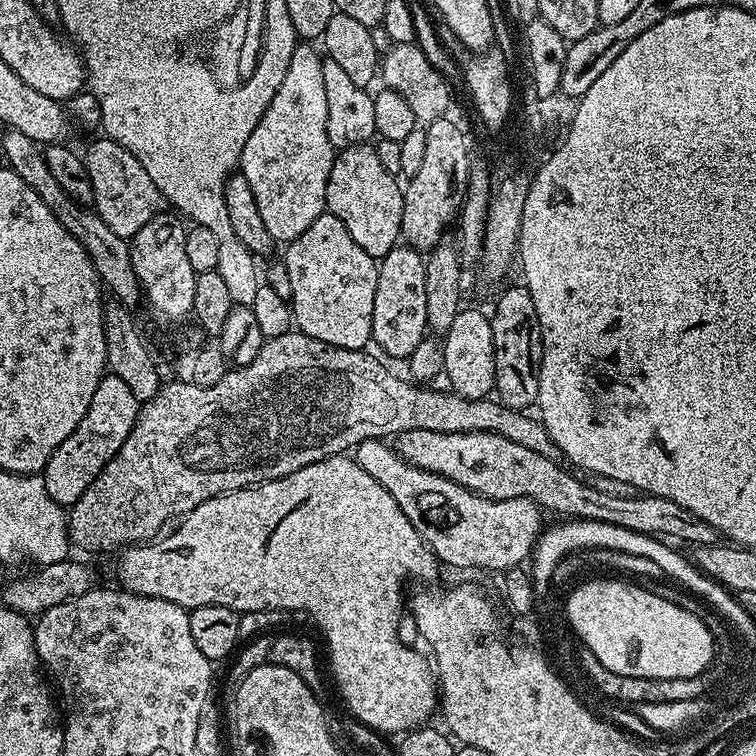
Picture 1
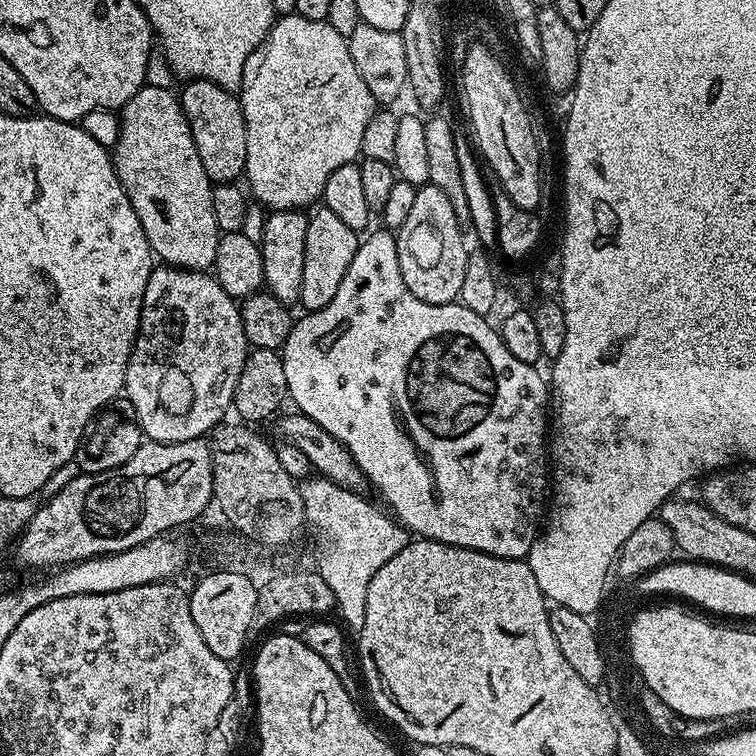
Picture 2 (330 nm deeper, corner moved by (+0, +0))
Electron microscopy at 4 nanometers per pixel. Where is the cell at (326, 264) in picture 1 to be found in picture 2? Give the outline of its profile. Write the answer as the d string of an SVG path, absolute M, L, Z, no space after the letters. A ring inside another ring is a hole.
M320 206L308 216L302 284L298 301L299 307L304 307L305 313L317 312L322 310L322 306L330 306L338 286L342 286L342 278L346 278L346 270L350 270L350 262L360 242L361 237L358 233L350 230L346 222L341 222L338 214L334 214L334 210Z

